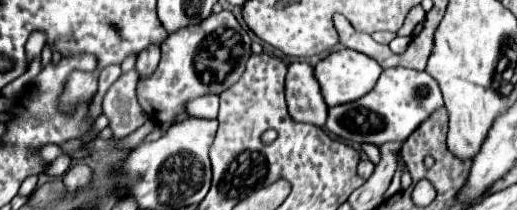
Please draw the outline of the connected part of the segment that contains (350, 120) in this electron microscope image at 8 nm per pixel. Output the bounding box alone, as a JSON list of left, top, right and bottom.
[326,67,442,147]

